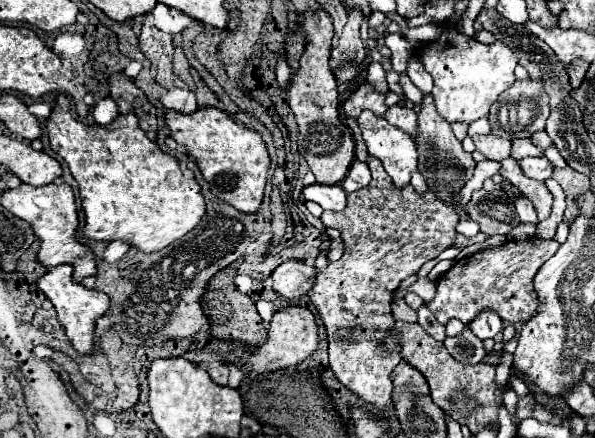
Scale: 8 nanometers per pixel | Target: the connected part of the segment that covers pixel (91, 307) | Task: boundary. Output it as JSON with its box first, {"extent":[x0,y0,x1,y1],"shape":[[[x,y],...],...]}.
{"extent":[38,266,110,356],"shape":[[[56,266],[50,268],[40,280],[38,280],[38,288],[46,294],[46,298],[54,304],[56,312],[58,312],[58,320],[66,330],[66,336],[70,338],[70,342],[74,344],[74,348],[80,354],[92,356],[94,354],[94,328],[96,328],[96,320],[100,316],[106,314],[110,300],[106,298],[106,294],[98,292],[98,290],[88,290],[82,284],[76,284],[72,280],[72,268],[70,266]]]}

